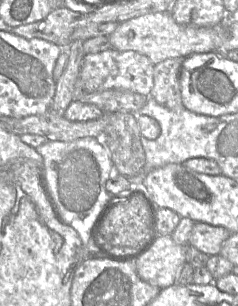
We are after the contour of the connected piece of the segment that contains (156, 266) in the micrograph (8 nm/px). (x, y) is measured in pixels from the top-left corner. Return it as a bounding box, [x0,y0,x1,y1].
[134,234,187,289]

